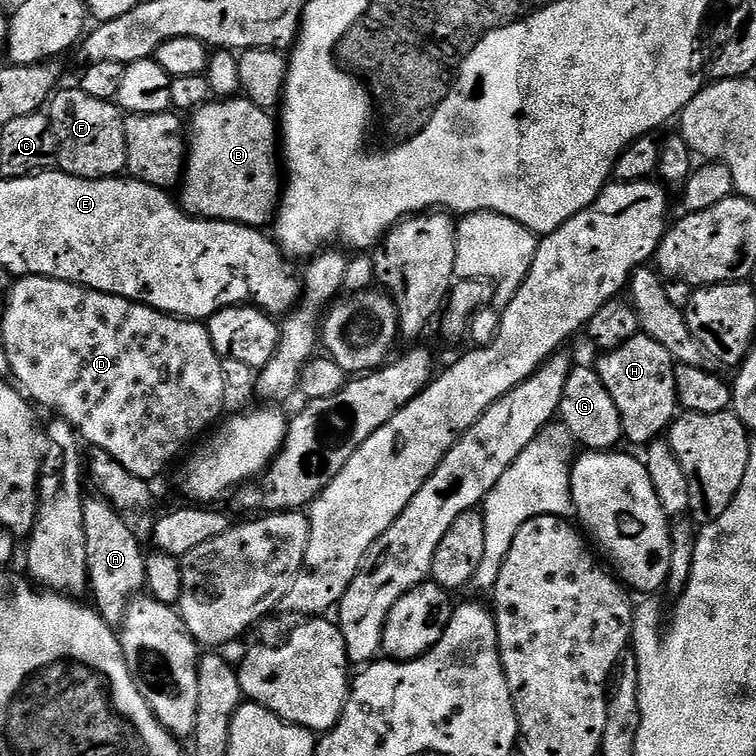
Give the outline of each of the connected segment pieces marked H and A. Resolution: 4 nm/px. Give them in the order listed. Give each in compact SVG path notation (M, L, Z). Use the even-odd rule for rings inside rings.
M638 335L630 342L622 342L614 350L603 353L601 360L594 364L596 373L602 378L602 386L610 390L614 406L622 418L623 439L632 444L647 446L653 440L663 437L678 415L676 403L676 373L672 355L654 338Z
M103 498L85 499L84 525L86 526L86 566L88 567L88 587L93 596L94 607L107 624L116 626L124 619L124 612L133 596L145 591L146 552L140 549L140 540L132 533L132 528L123 520L121 509L115 508L110 501Z

